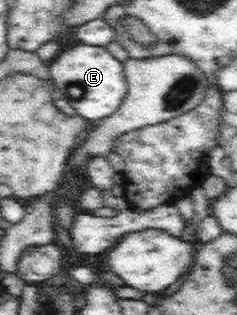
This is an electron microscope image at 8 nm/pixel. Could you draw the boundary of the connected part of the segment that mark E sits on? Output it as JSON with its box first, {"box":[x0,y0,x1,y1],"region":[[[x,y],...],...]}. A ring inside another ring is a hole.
{"box":[48,44,126,122],"region":[[[79,44],[60,49],[48,62],[48,73],[58,96],[66,99],[78,115],[91,122],[108,117],[122,103],[126,88],[122,62],[114,59],[103,47]]]}

